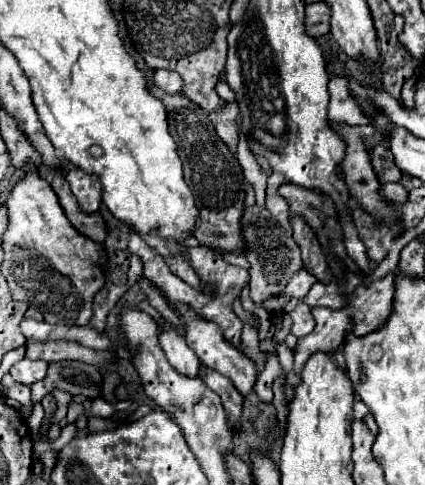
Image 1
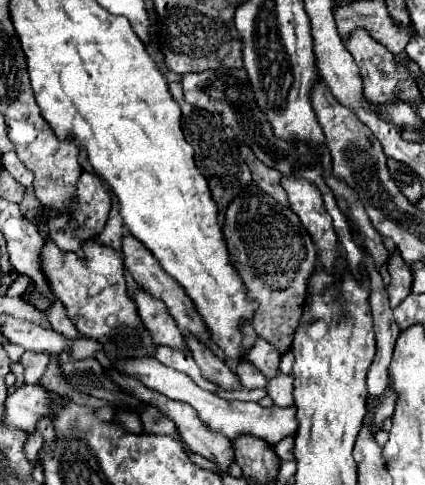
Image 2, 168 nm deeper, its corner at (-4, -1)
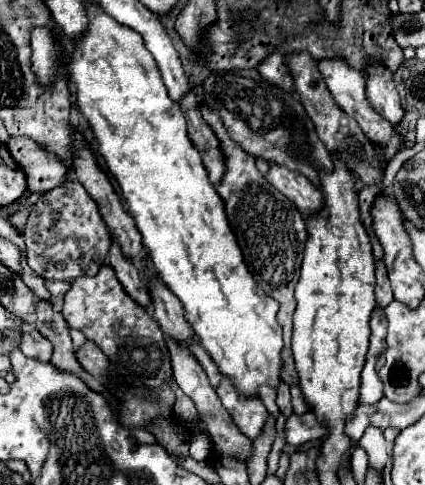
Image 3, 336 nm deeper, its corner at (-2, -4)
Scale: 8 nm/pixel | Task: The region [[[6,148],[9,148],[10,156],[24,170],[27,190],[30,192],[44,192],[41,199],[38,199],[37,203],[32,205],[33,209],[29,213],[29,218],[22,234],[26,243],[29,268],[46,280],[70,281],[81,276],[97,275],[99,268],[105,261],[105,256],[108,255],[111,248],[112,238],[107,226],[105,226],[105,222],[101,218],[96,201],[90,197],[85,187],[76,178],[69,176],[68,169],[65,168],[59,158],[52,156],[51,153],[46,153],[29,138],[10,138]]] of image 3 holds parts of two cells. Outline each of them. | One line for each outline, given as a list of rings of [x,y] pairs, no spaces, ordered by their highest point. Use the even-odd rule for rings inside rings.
[[[27,137],[10,138],[6,148],[9,148],[10,156],[24,170],[27,190],[30,192],[51,191],[70,177],[59,158],[46,153]]]
[[[71,176],[63,185],[44,192],[32,208],[22,234],[29,268],[46,280],[70,281],[97,275],[111,248],[112,238],[96,201],[85,187]]]

